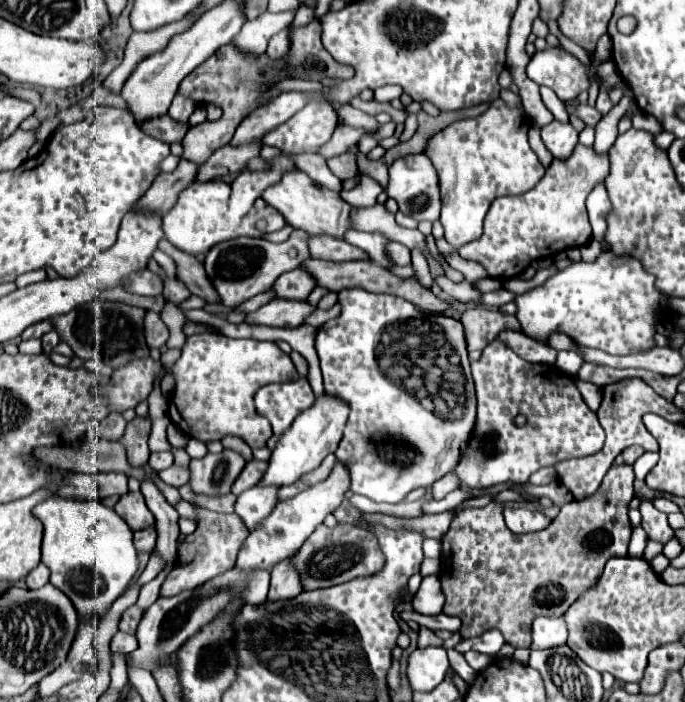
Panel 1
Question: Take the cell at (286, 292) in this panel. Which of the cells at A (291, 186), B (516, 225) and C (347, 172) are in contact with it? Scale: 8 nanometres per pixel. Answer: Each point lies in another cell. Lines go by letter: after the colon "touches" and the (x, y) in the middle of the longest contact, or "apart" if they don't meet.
A: apart
B: apart
C: apart

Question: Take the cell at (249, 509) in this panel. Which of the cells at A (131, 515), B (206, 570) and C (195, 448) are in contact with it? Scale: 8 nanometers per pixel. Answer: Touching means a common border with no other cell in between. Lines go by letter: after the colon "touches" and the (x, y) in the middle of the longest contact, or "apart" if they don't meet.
A: apart
B: touches (241, 521)
C: apart

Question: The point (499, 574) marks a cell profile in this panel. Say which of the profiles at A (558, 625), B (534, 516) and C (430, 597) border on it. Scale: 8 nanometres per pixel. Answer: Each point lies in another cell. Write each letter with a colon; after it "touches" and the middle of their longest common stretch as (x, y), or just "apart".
A: touches (534, 619)
B: touches (520, 532)
C: touches (442, 592)

